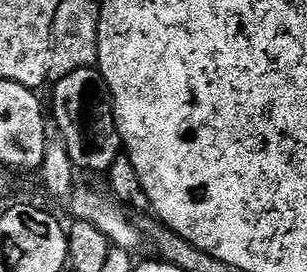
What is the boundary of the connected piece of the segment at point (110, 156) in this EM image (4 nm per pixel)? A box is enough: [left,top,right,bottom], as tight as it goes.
[53,68,123,174]

